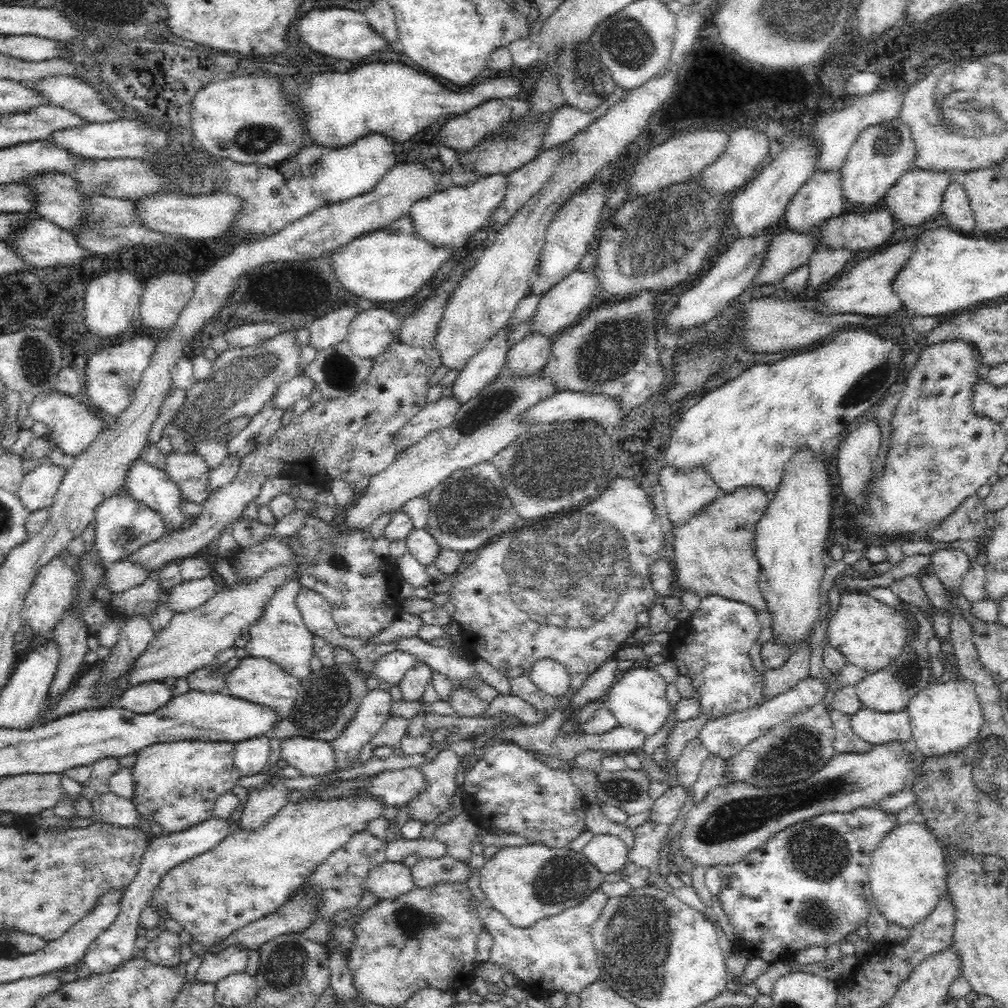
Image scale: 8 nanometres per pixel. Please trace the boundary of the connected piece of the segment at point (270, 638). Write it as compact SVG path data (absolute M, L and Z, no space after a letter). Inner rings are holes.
M292 577L275 591L267 606L264 607L262 616L256 622L252 622L248 628L250 639L244 652L250 657L269 659L284 670L284 673L302 681L311 673L310 665L314 655L312 634L297 607L296 598L301 588L299 578Z

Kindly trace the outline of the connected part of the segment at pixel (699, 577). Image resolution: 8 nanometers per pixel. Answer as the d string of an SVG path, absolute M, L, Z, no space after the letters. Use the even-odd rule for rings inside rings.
M747 486L736 489L736 494L726 494L722 498L716 498L716 502L704 506L704 510L700 510L700 514L696 514L688 526L674 530L674 535L672 528L666 558L672 564L675 575L675 594L692 592L700 598L719 595L721 598L753 606L758 612L766 612L767 603L759 588L760 564L755 556L755 529L768 505L766 493L760 487Z

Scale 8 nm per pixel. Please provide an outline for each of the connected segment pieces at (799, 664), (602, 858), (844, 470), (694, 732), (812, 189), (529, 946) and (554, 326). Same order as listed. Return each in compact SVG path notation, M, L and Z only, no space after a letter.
M799 650L784 662L779 668L763 673L763 694L766 700L786 692L800 680L808 678L811 650Z
M601 834L595 835L584 845L582 853L602 874L620 871L627 863L629 844L620 837Z
M866 418L839 444L837 469L844 494L853 500L872 476L872 462L880 452L882 432L876 418Z
M700 712L696 718L690 718L690 720L686 721L677 720L673 724L671 733L664 742L667 758L675 759L678 754L680 754L680 750L684 748L684 744L686 744L688 740L698 737L699 732L703 730L707 725L707 722L715 721L716 719L719 718L706 717Z
M841 168L815 172L810 176L808 182L800 188L798 194L788 203L782 218L783 225L789 229L789 232L804 233L808 230L814 230L828 219L848 212L847 206L844 204Z
M600 888L592 893L582 904L566 909L560 914L554 914L550 917L541 918L538 922L528 926L528 928L518 928L512 926L508 919L492 906L486 905L483 901L472 894L471 902L479 913L479 919L483 927L493 940L489 952L489 961L500 967L504 973L513 974L516 978L517 986L526 988L532 997L542 996L542 990L548 989L548 994L563 993L565 995L579 995L581 990L590 986L601 978L599 967L599 957L596 954L595 946L592 942L591 928L600 916L604 905L607 904L608 897Z
M576 269L557 282L549 291L545 293L538 304L532 332L538 332L544 337L554 338L562 330L569 327L578 320L578 316L583 310L592 308L597 297L597 278L591 270Z

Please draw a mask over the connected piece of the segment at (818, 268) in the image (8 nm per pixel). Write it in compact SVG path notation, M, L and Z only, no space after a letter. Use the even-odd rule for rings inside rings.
M817 248L810 257L810 286L820 286L834 279L842 268L856 260L857 255L848 249Z

